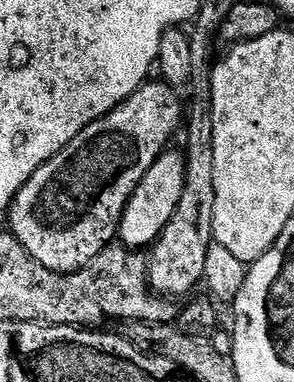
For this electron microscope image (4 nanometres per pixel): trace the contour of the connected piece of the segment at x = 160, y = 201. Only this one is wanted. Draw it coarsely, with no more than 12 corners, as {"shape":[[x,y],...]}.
{"shape":[[165,149],[120,221],[129,248],[151,247],[186,184],[185,155]]}

